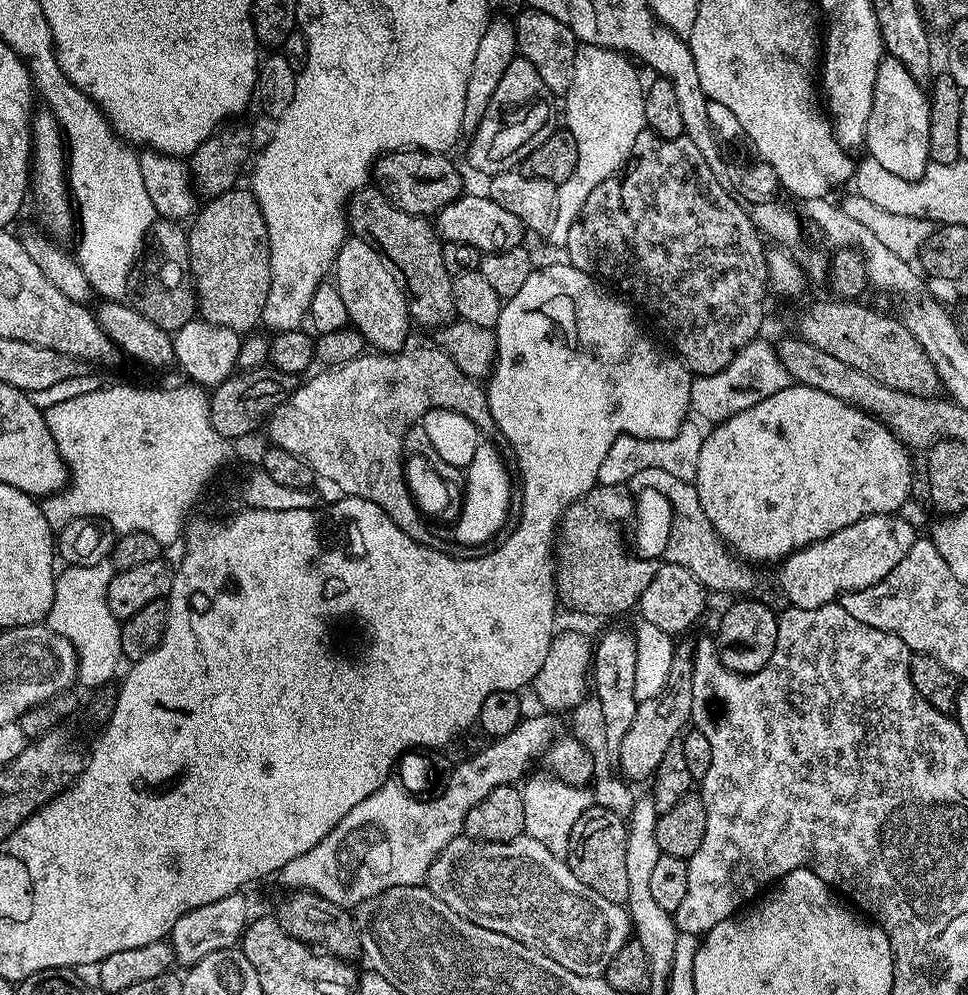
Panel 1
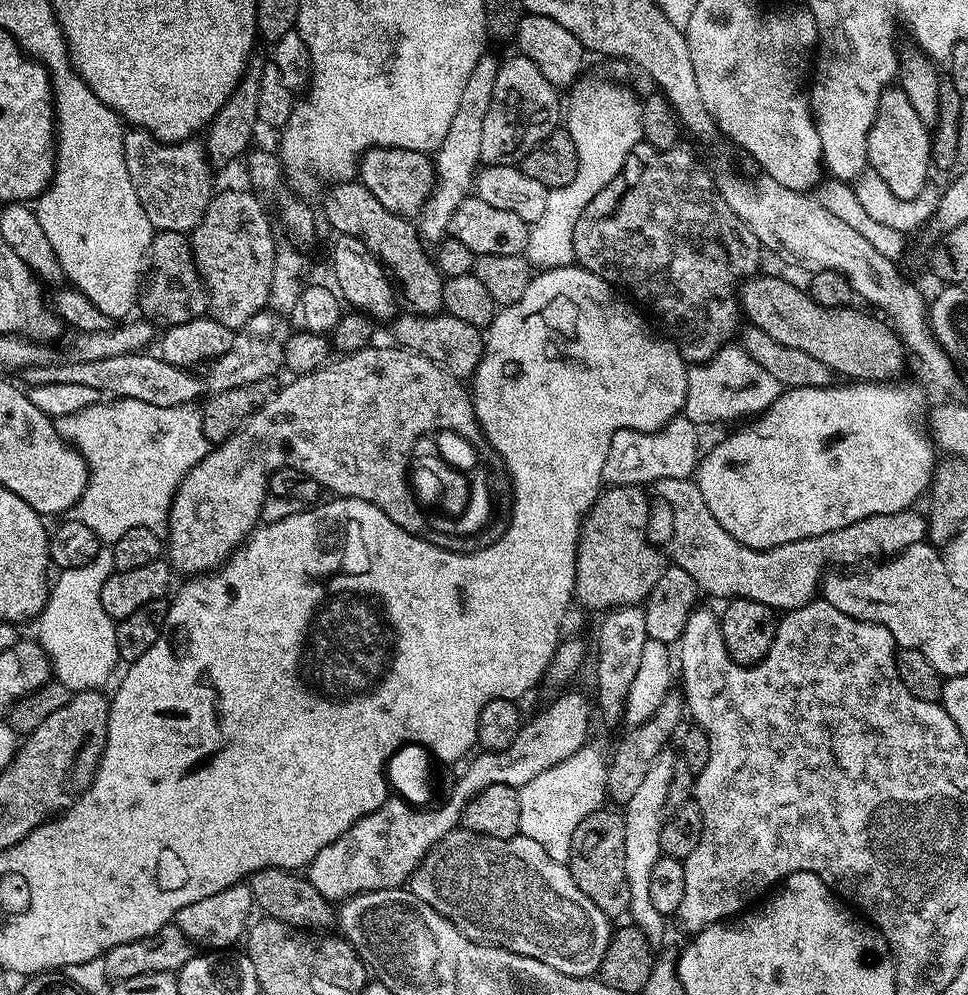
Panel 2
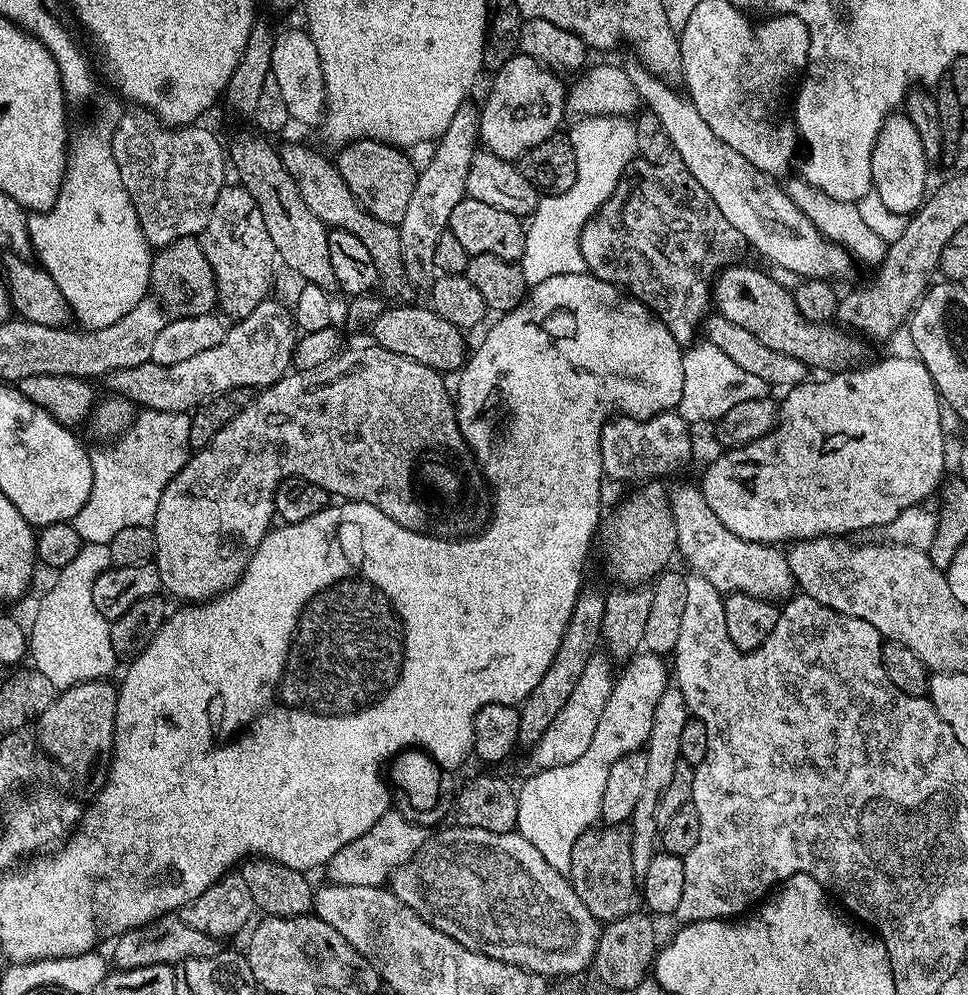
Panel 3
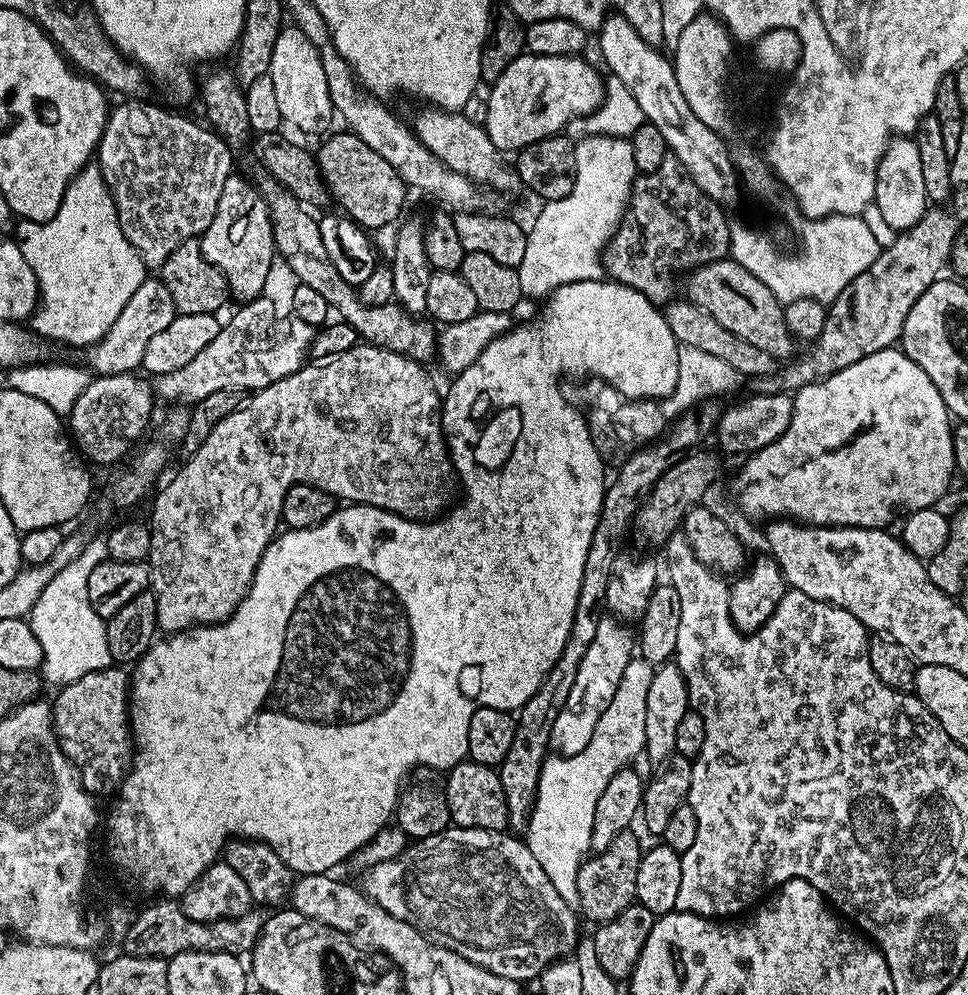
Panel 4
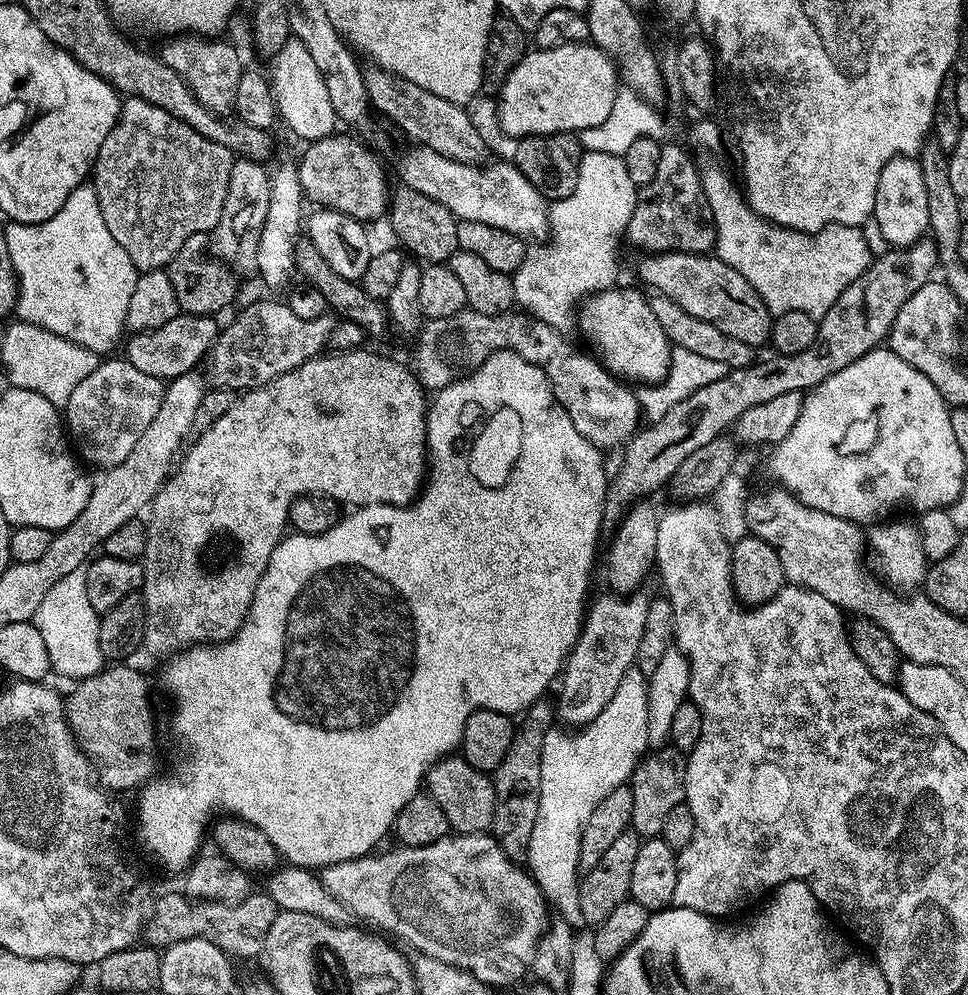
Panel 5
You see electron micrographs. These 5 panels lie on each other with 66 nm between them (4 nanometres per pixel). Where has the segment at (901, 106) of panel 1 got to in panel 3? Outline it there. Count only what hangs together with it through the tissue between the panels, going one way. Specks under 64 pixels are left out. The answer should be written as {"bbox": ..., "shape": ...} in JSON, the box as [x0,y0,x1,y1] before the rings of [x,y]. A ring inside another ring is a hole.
{"bbox":[872,114,930,216],"shape":[[[906,114],[889,116],[884,121],[872,151],[872,187],[881,196],[883,205],[896,215],[911,216],[926,199],[924,187],[928,184],[928,168],[930,168],[930,162],[922,150],[922,142],[918,139],[918,130],[914,130],[914,122],[910,122],[910,118]]]}

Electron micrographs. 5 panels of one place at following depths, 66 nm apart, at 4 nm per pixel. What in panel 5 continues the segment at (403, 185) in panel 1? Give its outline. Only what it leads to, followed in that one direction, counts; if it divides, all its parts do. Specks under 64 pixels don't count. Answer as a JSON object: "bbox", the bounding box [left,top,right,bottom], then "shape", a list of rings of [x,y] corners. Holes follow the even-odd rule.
{"bbox":[296,134,390,222],"shape":[[[333,134],[313,140],[298,157],[296,177],[305,201],[313,200],[320,208],[332,208],[361,222],[383,217],[390,207],[388,180],[376,161],[373,149],[351,140],[348,136]]]}

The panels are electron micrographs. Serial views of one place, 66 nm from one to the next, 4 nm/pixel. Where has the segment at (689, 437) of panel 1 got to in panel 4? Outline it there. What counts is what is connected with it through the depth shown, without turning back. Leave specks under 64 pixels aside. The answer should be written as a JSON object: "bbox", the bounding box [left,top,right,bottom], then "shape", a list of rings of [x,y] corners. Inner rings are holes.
{"bbox":[586,386,666,462],"shape":[[[600,386],[593,394],[592,401],[586,407],[586,419],[590,438],[600,459],[605,462],[627,460],[636,449],[659,440],[666,431],[666,417],[659,403],[648,398],[629,398],[607,386]]]}

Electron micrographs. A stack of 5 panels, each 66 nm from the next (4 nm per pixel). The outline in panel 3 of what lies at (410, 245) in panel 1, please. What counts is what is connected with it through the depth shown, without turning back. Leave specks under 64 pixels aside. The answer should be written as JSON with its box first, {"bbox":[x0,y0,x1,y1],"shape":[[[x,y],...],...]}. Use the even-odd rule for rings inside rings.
{"bbox":[278,143,405,280],"shape":[[[281,143],[278,151],[282,166],[286,166],[286,170],[290,172],[290,178],[294,178],[302,198],[306,198],[306,206],[310,206],[310,210],[314,210],[314,214],[318,214],[320,221],[328,225],[329,229],[341,228],[354,234],[354,238],[358,238],[358,242],[362,242],[362,246],[366,246],[366,250],[370,250],[370,258],[374,262],[377,273],[383,279],[384,276],[388,280],[401,279],[405,273],[397,225],[382,222],[378,218],[374,218],[374,214],[367,212],[358,202],[358,198],[354,198],[354,194],[350,194],[350,186],[346,186],[346,182],[342,182],[335,163],[331,159],[327,160],[322,153],[315,152],[314,149],[307,148],[304,144],[283,145]]]}

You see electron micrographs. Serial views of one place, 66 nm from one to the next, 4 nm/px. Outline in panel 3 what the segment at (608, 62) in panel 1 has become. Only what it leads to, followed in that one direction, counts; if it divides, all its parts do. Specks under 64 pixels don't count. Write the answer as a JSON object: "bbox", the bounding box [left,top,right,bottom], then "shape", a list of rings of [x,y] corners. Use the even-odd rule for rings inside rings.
{"bbox":[518,115,637,286],"shape":[[[627,115],[586,116],[575,121],[570,139],[578,158],[578,178],[570,190],[541,195],[530,223],[524,229],[526,246],[518,263],[529,286],[558,274],[585,271],[580,235],[590,217],[614,194],[618,182],[637,159],[635,123]]]}

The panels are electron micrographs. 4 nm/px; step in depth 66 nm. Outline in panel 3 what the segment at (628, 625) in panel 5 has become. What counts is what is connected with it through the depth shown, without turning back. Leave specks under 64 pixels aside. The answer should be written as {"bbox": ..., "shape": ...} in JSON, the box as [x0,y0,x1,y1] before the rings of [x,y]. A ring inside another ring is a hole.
{"bbox":[530,654,614,770],"shape":[[[597,654],[586,662],[586,670],[582,670],[582,678],[578,678],[578,686],[574,686],[574,694],[566,698],[566,706],[558,710],[558,718],[550,722],[550,726],[538,738],[538,742],[532,745],[530,755],[532,755],[533,769],[536,770],[564,770],[569,766],[574,766],[586,750],[590,750],[590,742],[594,742],[594,730],[598,730],[598,718],[602,718],[602,710],[606,710],[606,702],[612,693],[614,683],[614,671],[612,672],[613,661],[607,655]]]}

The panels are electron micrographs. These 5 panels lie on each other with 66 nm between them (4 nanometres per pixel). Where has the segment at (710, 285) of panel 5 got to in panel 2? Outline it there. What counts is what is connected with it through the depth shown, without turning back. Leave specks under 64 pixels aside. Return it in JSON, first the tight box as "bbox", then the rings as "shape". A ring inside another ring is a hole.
{"bbox":[738,275,906,382],"shape":[[[764,275],[750,276],[738,288],[740,311],[751,327],[766,330],[782,346],[794,346],[826,362],[837,377],[852,382],[892,382],[899,377],[906,357],[904,342],[879,315],[867,316],[856,306],[827,308],[814,302],[803,287],[795,288],[780,276]]]}

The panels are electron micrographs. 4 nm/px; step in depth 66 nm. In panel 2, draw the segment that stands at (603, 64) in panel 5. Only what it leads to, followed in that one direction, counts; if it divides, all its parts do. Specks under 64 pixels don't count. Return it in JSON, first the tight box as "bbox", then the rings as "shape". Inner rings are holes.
{"bbox":[481,54,562,165],"shape":[[[513,54],[507,61],[501,63],[498,70],[498,82],[494,82],[493,97],[490,101],[490,110],[486,113],[486,122],[483,123],[481,161],[490,164],[515,164],[519,165],[542,138],[555,132],[562,120],[562,104],[560,108],[561,93],[546,78],[542,78],[542,70],[530,62],[530,58]]]}

